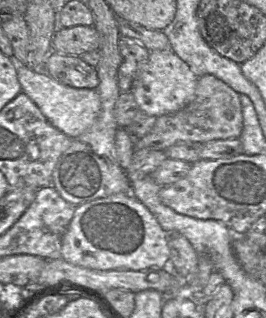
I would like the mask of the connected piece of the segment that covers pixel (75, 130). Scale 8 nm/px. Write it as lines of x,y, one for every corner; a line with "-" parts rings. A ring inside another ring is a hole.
17,64
17,77
22,92
31,98
54,127
72,139
87,131
99,115
101,99
96,89
61,84
45,71
34,71
25,64

